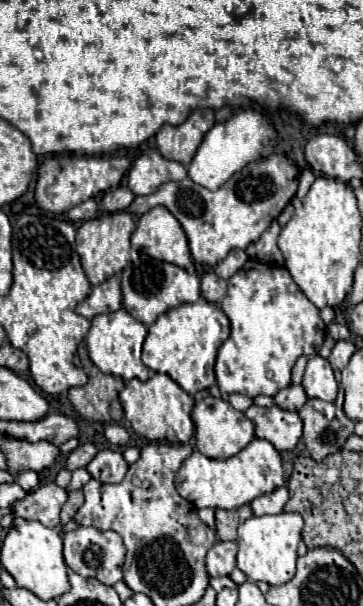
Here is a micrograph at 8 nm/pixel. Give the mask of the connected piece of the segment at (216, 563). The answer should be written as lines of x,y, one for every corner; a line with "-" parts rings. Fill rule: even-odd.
217,540
211,546
211,550
207,552
207,558
205,558
205,566
207,566
209,578
229,576
233,572
233,568
237,566
235,556
237,556
237,544
235,542

